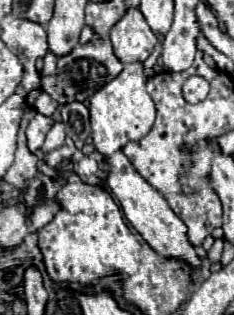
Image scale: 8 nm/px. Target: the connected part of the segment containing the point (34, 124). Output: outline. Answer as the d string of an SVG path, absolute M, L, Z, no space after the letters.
M36 114L30 122L28 122L28 128L26 128L26 138L28 138L28 148L30 150L38 150L44 142L44 136L46 132L50 130L52 126L52 118L48 116L42 116L42 114Z

